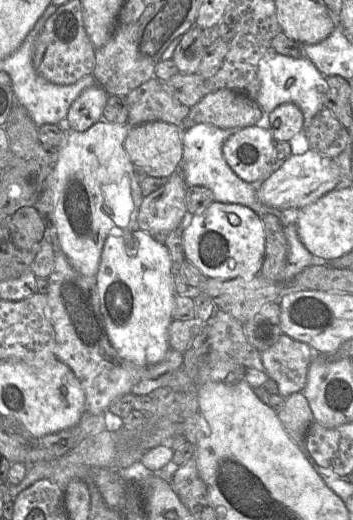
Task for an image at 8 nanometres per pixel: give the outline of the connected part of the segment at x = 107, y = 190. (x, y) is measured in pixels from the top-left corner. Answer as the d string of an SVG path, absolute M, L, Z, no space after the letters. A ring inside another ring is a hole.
M104 119L82 132L72 130L65 122L59 126L63 129L63 139L58 146L53 167L54 217L59 246L76 271L96 277L103 245L110 230L121 228L123 235L132 239L131 231L139 228L137 217L144 196L135 166L124 147L129 130L127 125L110 123Z

